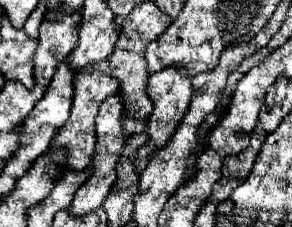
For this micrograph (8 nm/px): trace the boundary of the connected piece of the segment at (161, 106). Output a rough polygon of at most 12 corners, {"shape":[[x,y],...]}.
{"shape":[[185,69],[149,77],[149,151],[167,145],[193,97]]}

